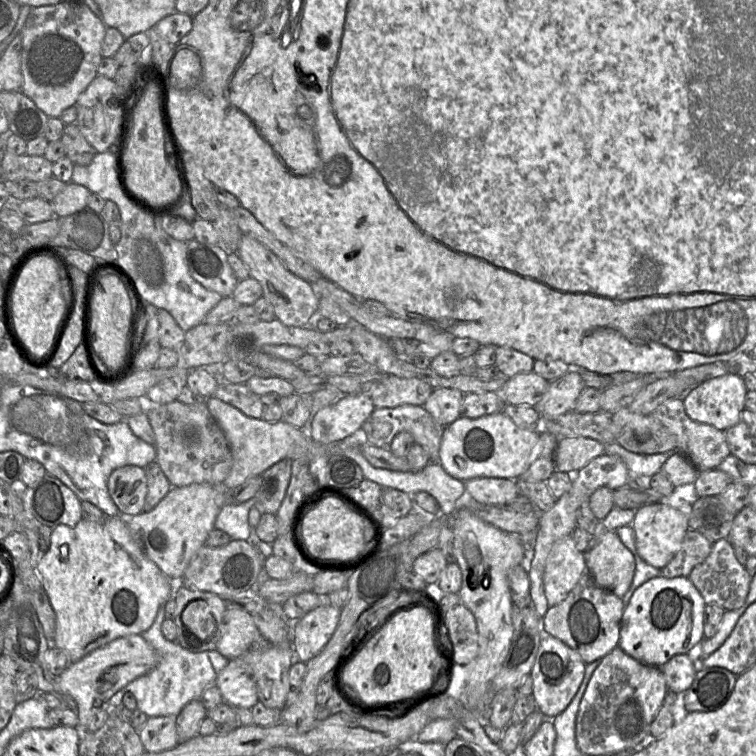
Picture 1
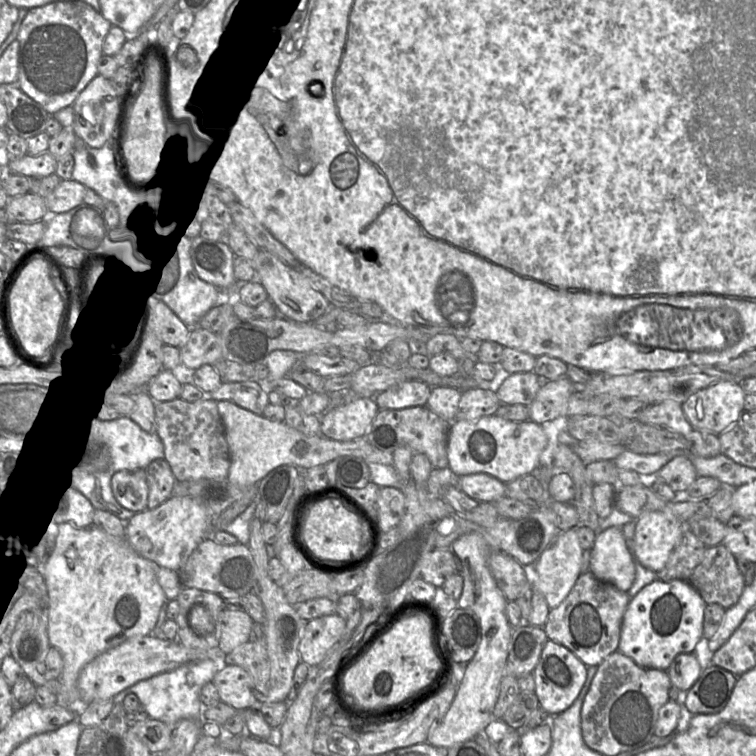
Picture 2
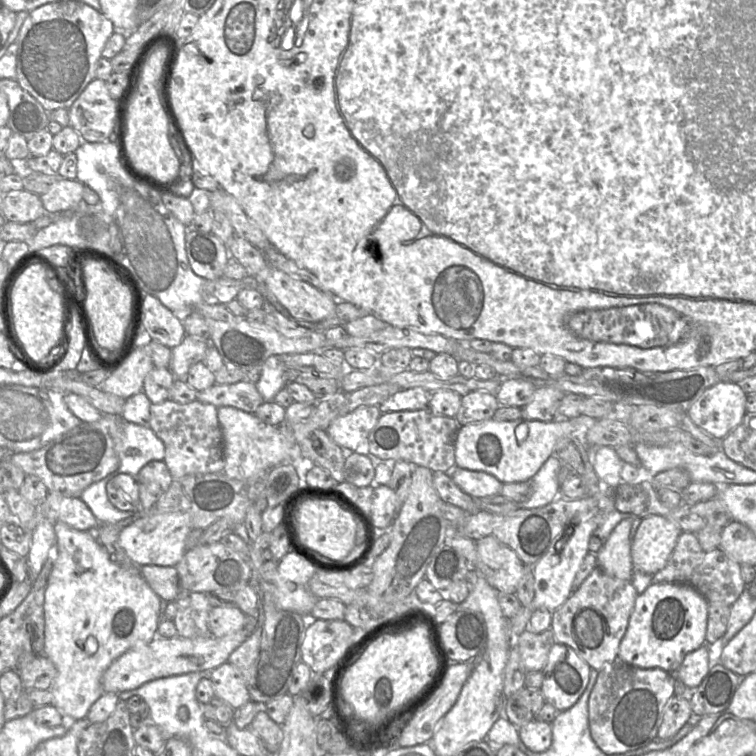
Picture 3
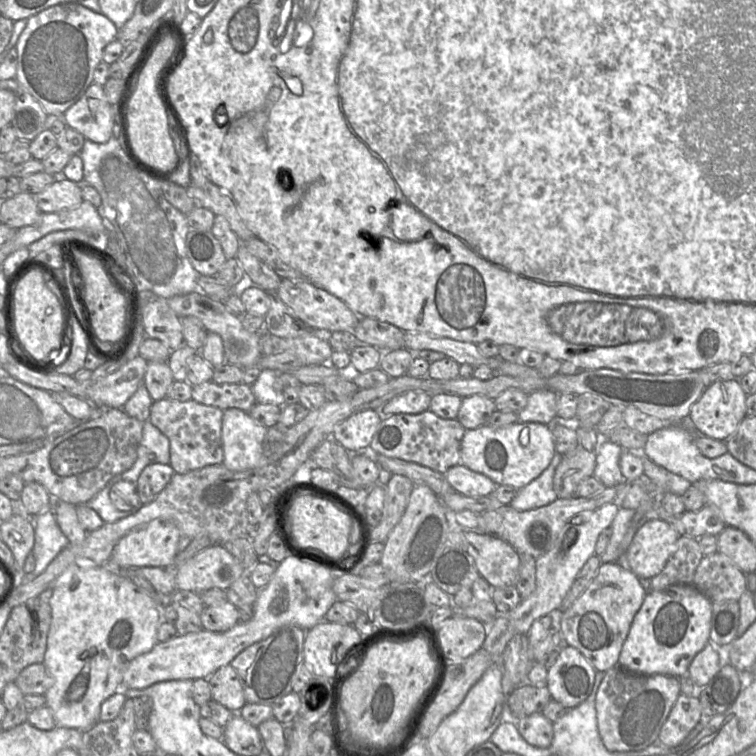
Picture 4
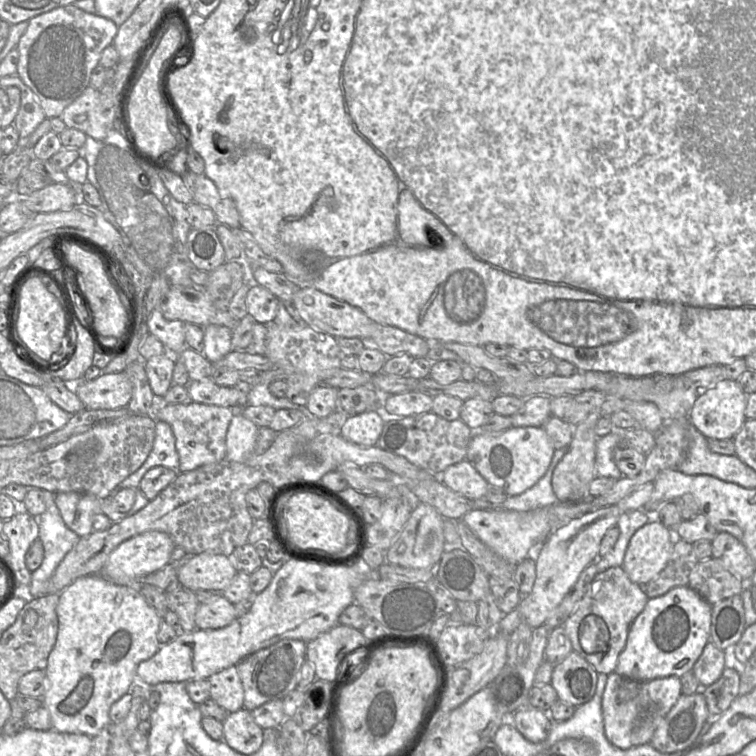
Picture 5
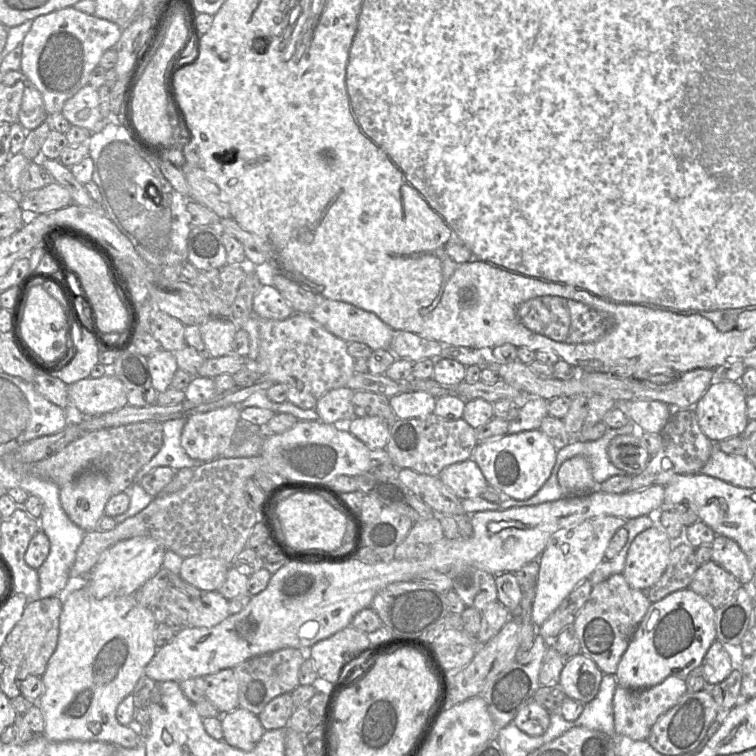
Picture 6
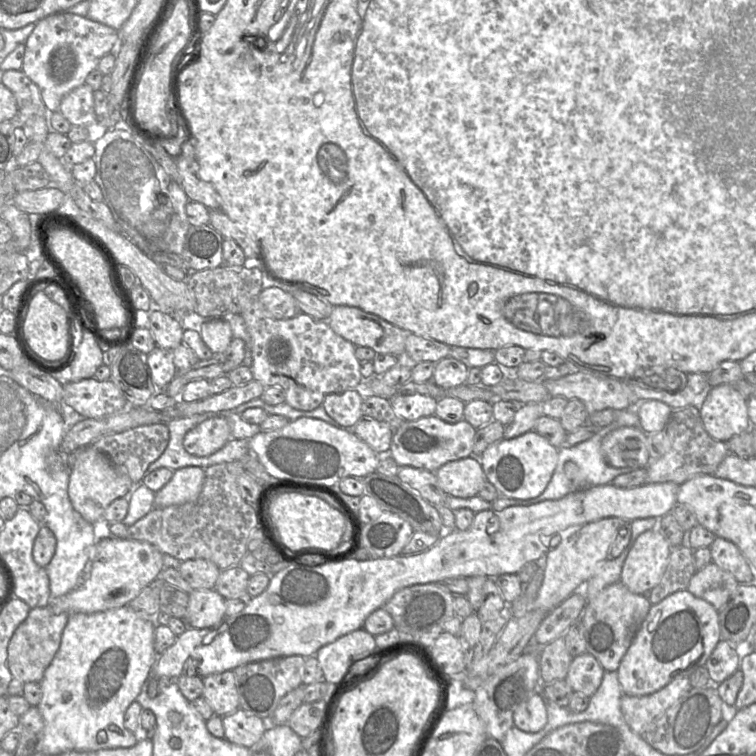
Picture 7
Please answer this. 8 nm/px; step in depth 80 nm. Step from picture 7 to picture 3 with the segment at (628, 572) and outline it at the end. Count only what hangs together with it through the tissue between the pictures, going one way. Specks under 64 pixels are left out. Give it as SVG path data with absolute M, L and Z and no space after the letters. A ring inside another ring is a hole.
M649 515L642 518L631 540L634 571L654 575L662 570L680 534L677 525L663 516Z

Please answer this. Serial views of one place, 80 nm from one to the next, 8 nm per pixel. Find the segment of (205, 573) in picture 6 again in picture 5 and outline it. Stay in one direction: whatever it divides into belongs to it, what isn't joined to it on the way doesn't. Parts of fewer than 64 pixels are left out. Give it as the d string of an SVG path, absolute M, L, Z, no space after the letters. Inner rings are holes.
M203 552L192 556L178 570L177 580L185 589L222 593L236 574L237 570L228 556Z

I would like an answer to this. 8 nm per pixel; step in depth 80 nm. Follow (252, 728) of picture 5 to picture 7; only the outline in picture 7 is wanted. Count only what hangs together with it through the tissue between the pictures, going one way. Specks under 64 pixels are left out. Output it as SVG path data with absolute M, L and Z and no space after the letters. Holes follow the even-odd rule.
M243 709L222 717L224 738L229 742L251 747L260 740L263 733L268 729L268 721Z

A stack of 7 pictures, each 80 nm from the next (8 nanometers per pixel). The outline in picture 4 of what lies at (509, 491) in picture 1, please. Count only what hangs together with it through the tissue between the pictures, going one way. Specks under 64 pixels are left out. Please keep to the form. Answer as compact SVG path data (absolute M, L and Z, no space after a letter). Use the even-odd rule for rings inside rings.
M459 463L444 474L452 488L466 496L489 496L497 487L489 477Z

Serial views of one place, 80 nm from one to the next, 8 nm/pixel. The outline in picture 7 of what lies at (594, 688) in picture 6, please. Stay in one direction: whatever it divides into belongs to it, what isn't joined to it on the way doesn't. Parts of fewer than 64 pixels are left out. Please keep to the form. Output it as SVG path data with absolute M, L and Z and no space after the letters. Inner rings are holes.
M586 652L573 658L565 680L574 692L591 698L600 687L604 674L600 662Z

